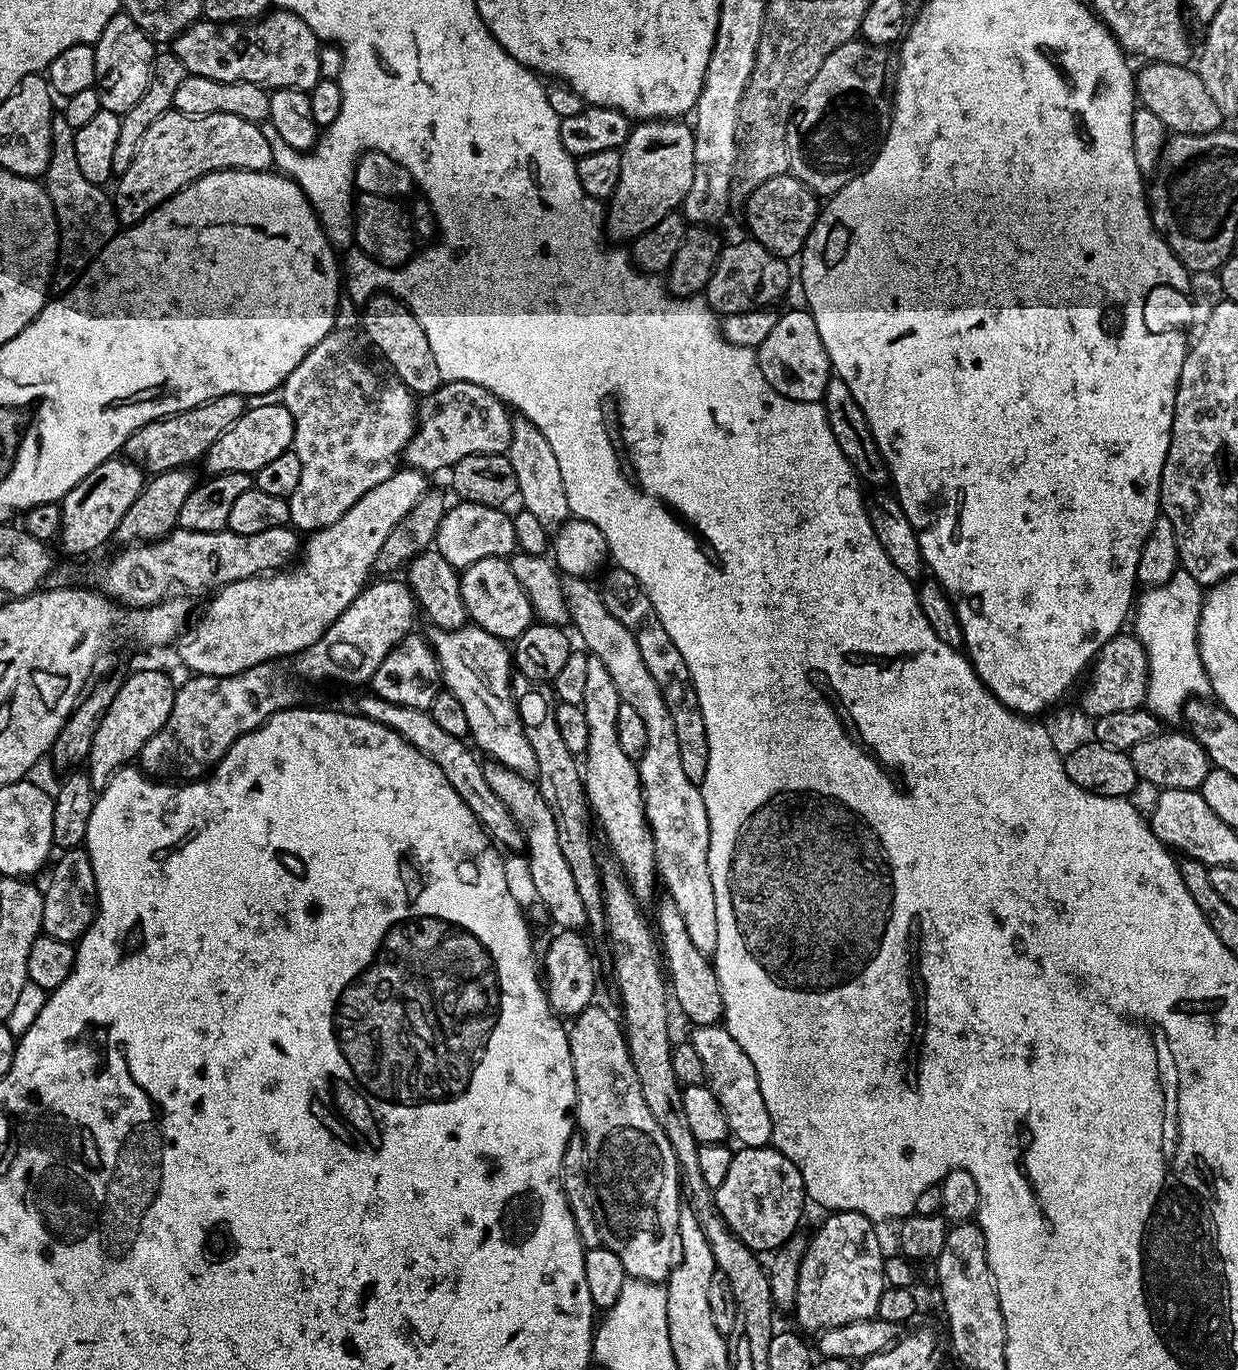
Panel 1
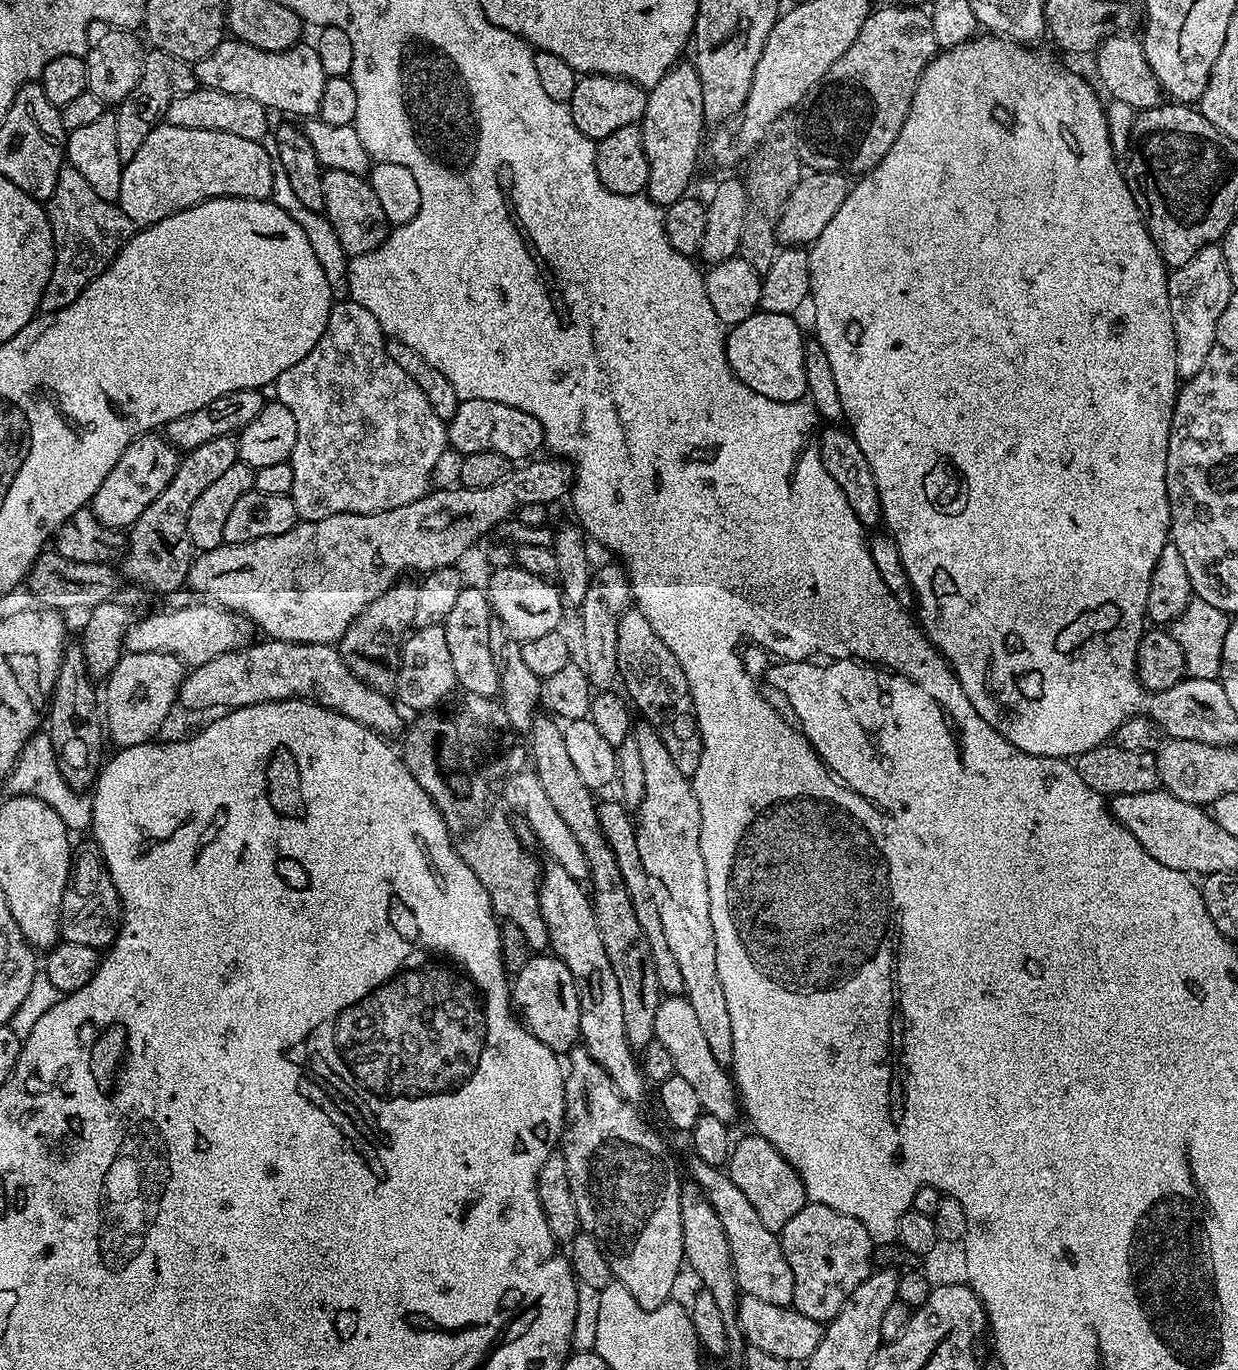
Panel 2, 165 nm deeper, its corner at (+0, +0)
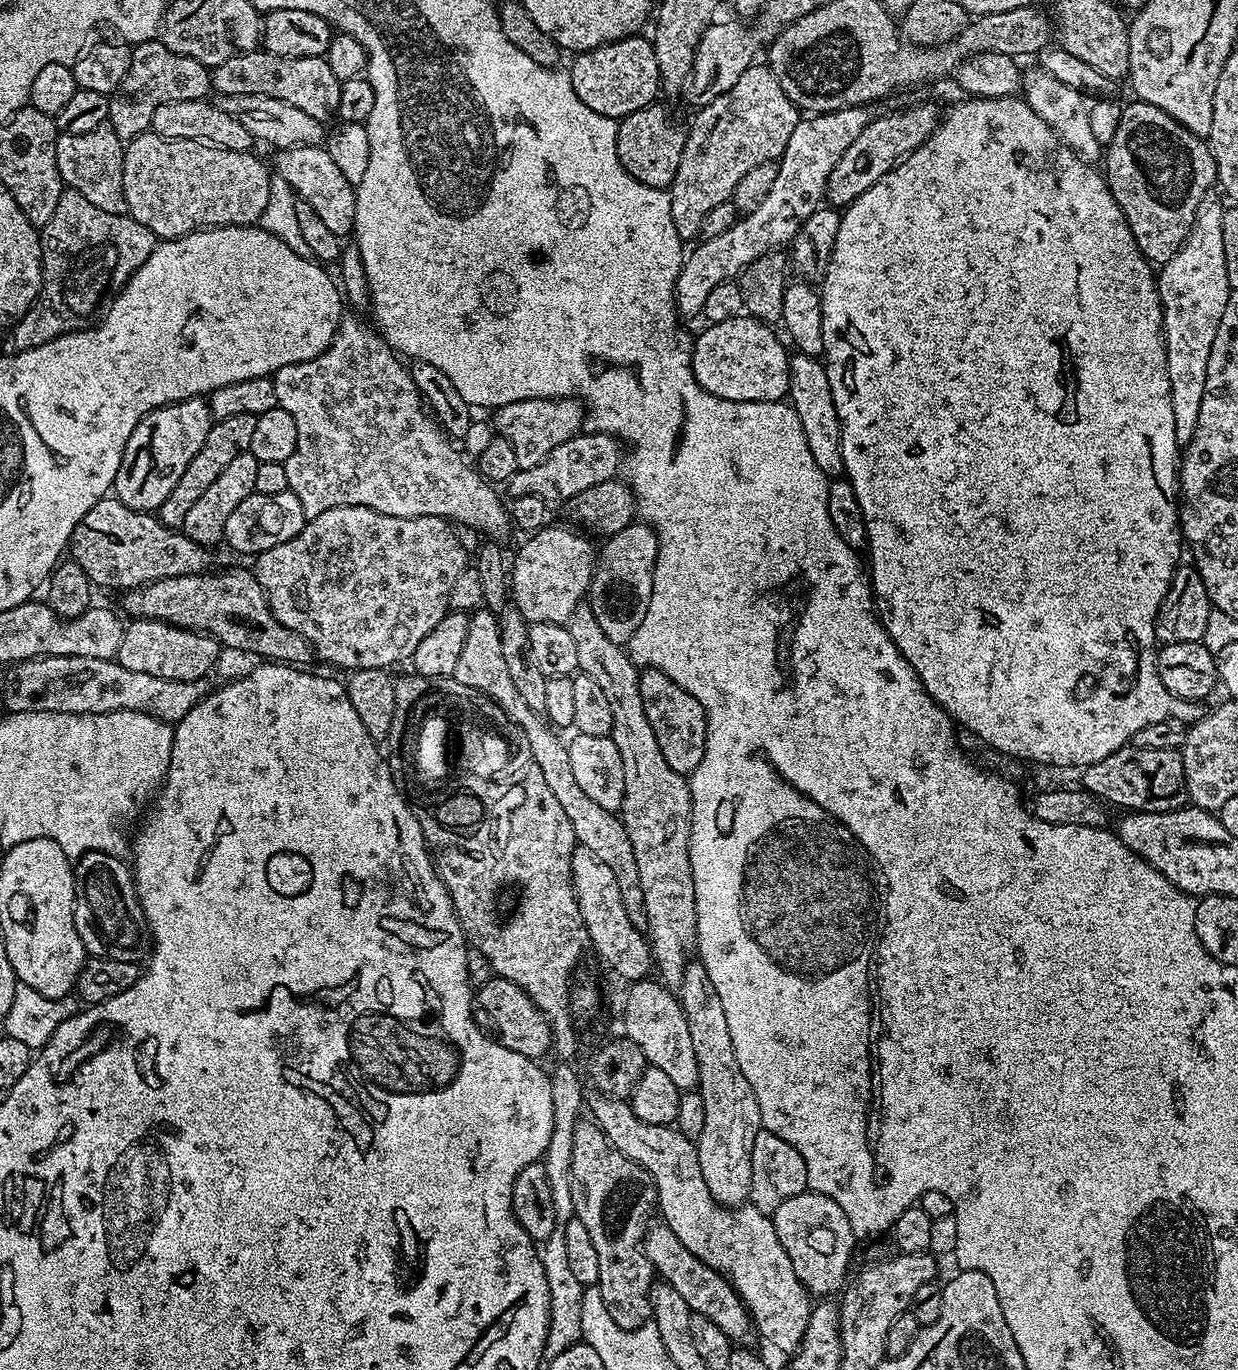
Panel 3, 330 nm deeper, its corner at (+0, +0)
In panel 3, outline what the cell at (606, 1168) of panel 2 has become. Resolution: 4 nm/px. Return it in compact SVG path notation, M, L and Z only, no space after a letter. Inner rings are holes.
M591 1119L579 1121L574 1130L572 1211L586 1226L598 1254L598 1287L610 1318L622 1330L638 1330L652 1315L654 1269L644 1252L644 1238L657 1211L656 1184L640 1164L626 1158L602 1134Z

